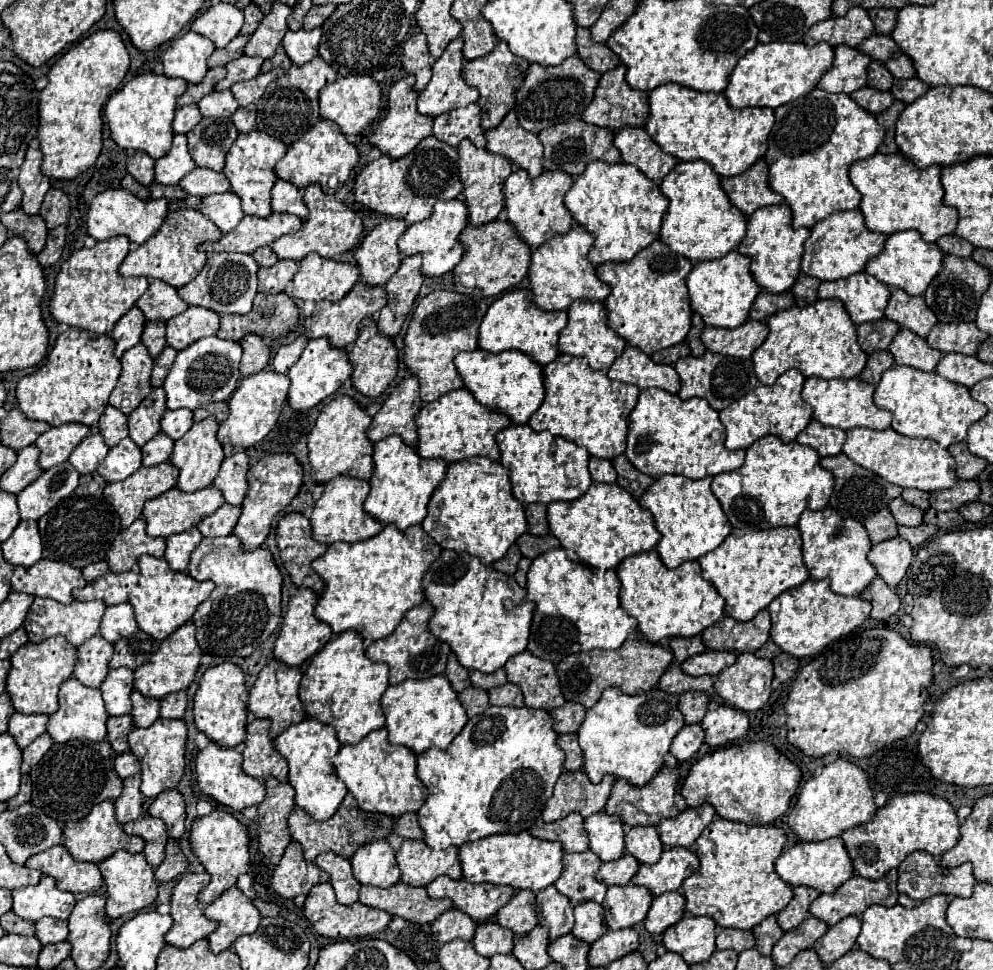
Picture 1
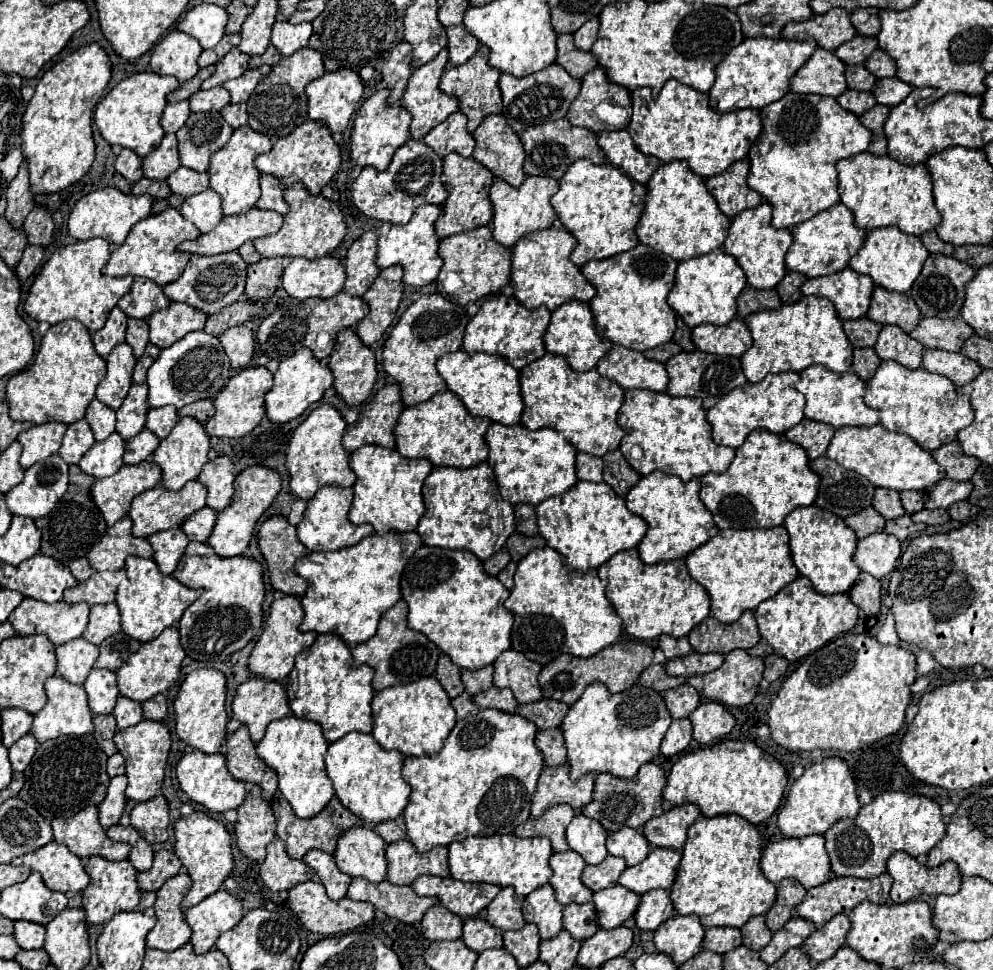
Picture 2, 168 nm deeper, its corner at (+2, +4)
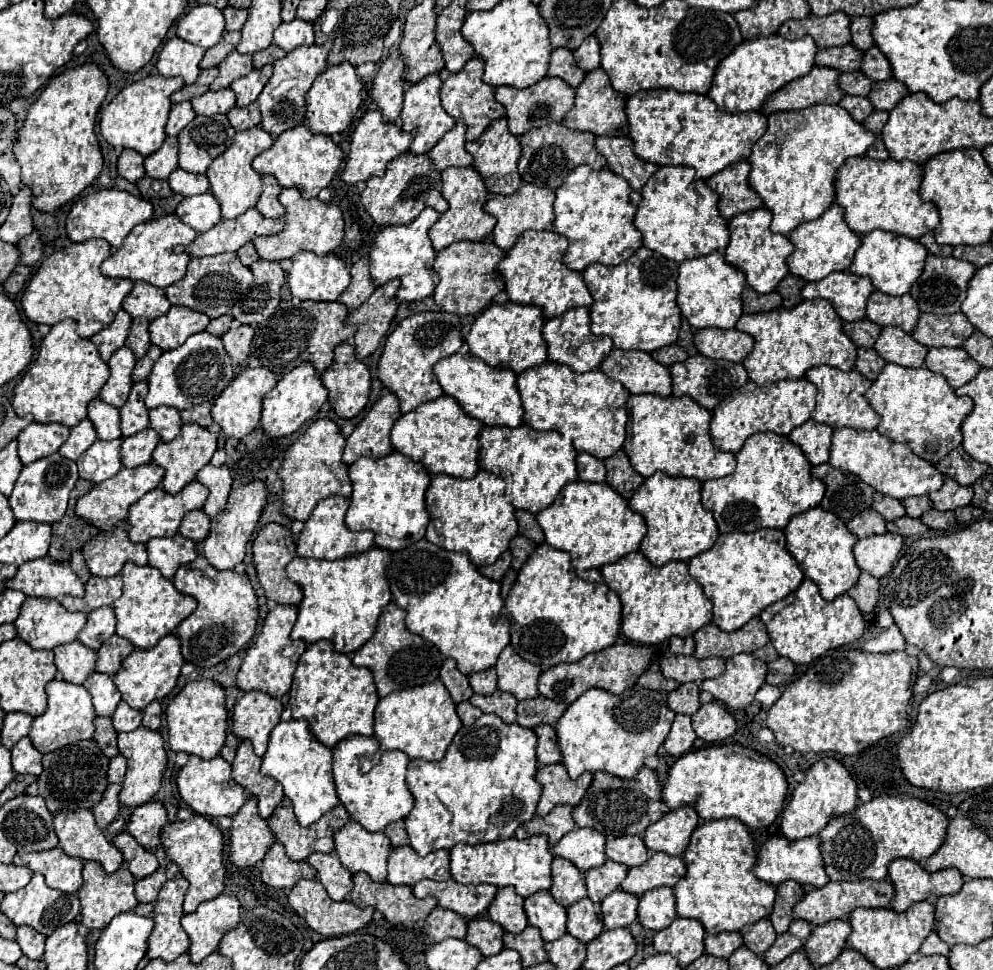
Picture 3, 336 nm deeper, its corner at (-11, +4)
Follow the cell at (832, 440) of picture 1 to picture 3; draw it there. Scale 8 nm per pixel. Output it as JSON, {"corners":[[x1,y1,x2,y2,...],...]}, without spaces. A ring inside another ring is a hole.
{"corners":[[807,420,803,426,797,426,791,434,789,440,805,452,807,460,817,466,829,460,829,448,831,448,831,438,833,438,833,428,827,424]]}

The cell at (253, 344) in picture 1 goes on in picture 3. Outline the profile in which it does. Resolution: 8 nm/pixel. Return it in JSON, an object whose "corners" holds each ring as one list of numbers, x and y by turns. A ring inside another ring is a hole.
{"corners":[[239,326,239,328,231,328,229,332,223,334,223,344,225,350,229,352,229,356,233,358,233,362,243,364,249,358,251,352,251,342,253,342,255,330,251,326]]}

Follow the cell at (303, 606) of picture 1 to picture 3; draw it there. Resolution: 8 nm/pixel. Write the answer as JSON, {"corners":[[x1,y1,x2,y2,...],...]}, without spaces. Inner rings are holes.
{"corners":[[279,604,267,614,263,630,255,638,255,642,247,648,241,670,237,674,237,686,241,690,245,690,245,692,263,690,263,692,271,694,273,698,281,698,291,688,297,660,307,648,307,644,303,640,291,640,291,636,289,636,295,620,297,620,297,608,295,606,281,606]]}

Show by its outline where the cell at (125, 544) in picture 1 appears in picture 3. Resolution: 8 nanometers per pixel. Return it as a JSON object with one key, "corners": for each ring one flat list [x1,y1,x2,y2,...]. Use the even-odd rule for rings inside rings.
{"corners":[[121,522,115,530,101,532,97,538,89,540,83,546,83,556,89,572,95,576,115,576,121,572,125,562,145,566,149,558,143,544,133,544,129,540,127,522]]}

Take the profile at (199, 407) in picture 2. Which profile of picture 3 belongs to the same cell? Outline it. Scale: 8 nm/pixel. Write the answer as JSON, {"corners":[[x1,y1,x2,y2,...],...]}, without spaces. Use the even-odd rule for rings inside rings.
{"corners":[[199,404,199,406,193,406,185,412,181,412,181,418,185,422,197,422,199,426,211,426,213,424,213,418,211,418,211,406,213,404]]}

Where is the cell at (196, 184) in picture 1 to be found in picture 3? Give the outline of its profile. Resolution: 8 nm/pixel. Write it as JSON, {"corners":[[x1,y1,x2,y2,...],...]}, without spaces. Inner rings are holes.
{"corners":[[177,168,167,180,169,180,169,186,183,196,195,196,195,194,209,192,209,180,205,174,193,174,193,172]]}

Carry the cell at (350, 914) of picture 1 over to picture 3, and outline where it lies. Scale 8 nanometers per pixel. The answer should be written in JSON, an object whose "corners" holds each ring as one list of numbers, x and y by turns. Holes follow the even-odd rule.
{"corners":[[299,880,289,894,289,904,299,916,305,918,309,928,329,938,335,938,341,934,353,934,361,930,371,922,371,916,375,912,375,908,359,908,351,900,343,900,343,902,329,900,329,894,325,892,323,884,319,884,319,880]]}

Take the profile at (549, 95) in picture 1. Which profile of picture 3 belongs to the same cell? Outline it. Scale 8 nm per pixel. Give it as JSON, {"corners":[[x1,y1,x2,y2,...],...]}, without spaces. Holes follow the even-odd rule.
{"corners":[[543,78,537,84,533,84,533,88,525,88,525,90,515,90,515,88,497,88,495,90,495,98,507,108,507,120,509,120,509,130,515,136,521,136,525,132,529,132,531,128,539,128,551,122,561,122,565,118,565,114,571,110,573,100,575,100,575,88,569,88,569,84,565,84,565,80,561,78]]}

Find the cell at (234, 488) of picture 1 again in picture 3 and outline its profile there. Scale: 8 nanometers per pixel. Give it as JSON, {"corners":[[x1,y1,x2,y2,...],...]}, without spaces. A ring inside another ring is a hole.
{"corners":[[207,464,205,468,199,470,197,480,209,488,209,498,203,506,203,510,209,516,217,516,221,510,227,508,227,500,229,500,229,492,231,492,231,472,227,466,211,466]]}

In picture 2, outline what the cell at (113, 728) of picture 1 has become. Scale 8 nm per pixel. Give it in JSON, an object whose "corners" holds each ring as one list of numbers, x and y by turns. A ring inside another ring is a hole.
{"corners":[[112,714,108,716,92,716,94,722,94,738,98,742,98,746,108,754,116,754,116,746,112,742,112,736,116,732,116,722,112,720]]}

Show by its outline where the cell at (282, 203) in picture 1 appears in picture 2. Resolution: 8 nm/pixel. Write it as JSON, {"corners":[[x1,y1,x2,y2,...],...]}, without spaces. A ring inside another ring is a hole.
{"corners":[[262,174,260,176,260,190,262,190,262,196,256,202,258,208,262,208,262,210,274,210,274,212,278,212,282,216,288,214,288,204,284,204,280,182,276,182,274,176]]}

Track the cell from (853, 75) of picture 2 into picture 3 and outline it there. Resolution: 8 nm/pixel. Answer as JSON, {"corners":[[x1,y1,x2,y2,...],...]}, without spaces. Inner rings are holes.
{"corners":[[859,70,855,72,843,72,839,76,839,86,845,94,851,96,869,96,869,88,873,86,871,80,867,80,867,76]]}

